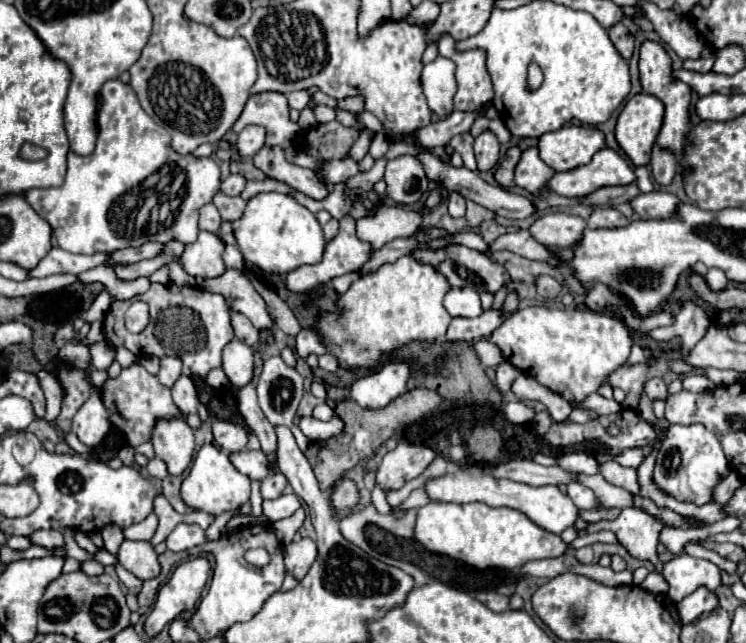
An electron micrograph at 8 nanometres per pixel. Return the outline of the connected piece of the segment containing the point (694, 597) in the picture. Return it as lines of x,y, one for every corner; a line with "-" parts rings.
700,587
694,593
690,593
688,597
684,597
678,605
678,617
682,625
690,625
692,621
696,621
702,613
712,611
718,607
718,599
712,591

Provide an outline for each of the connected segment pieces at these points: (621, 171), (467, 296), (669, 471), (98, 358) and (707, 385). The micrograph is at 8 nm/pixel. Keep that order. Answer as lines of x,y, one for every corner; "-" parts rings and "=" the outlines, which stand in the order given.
600,149
588,165
580,165
576,169
554,173
554,177
546,183
548,191
554,191
562,197
582,199
606,185
628,185
636,179
632,167
624,157
620,157
614,149
=
452,287
444,297
444,307
452,317
478,317
482,313
478,291
470,287
=
670,425
666,441
656,457
654,483
660,491
686,503
706,505
714,503
714,489
720,477
730,471
720,441
714,433
706,431
704,425
=
98,341
90,345
90,355
94,357
94,367
96,369
108,369
110,363
114,361
114,345
106,341
=
692,371
684,377
684,389
692,391
692,393
706,393
710,389
714,389
716,385
702,373
702,371

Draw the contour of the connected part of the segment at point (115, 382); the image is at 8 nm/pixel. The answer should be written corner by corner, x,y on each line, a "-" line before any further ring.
132,365
128,369
122,369
120,377
116,379
106,379
104,385
100,387
100,395
104,399
110,423
116,425
126,435
126,441
132,447
138,447
140,443
150,439
156,419
180,415
180,411
172,405
170,389
160,385
158,377
150,375
142,365

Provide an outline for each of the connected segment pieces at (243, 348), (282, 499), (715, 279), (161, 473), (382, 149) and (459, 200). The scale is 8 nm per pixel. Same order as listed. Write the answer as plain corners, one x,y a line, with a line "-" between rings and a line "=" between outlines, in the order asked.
232,339
222,351
222,369
236,387
244,387
252,379
252,347
=
280,495
278,499
262,501
262,515
268,519
268,523
286,519
286,517
294,515
294,511
298,511
298,509
300,509
300,499
296,495
=
716,267
708,269
708,273
706,273
704,279
706,279
706,283
708,283
708,287
710,287
712,291
722,291
722,289
728,285
728,279
726,279
724,271
722,271
722,269
716,269
=
154,457
154,459
150,459
150,463
148,463
148,473
152,475
152,477
156,477
156,479
164,479
166,475
168,475
168,469
166,469
166,463
162,461
162,459
158,459
158,457
=
376,133
374,139
372,139
372,145
370,145
370,151
368,153
374,159
378,159
378,157
382,157
388,151
388,145
390,145
390,139
384,133
=
452,191
448,197
448,211
452,217
464,217
466,215
466,199
460,193

